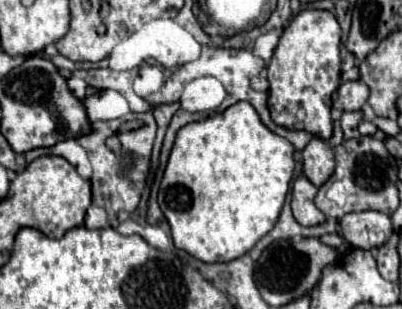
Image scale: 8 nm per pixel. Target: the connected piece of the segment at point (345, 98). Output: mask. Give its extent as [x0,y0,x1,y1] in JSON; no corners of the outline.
[337,81,369,111]

